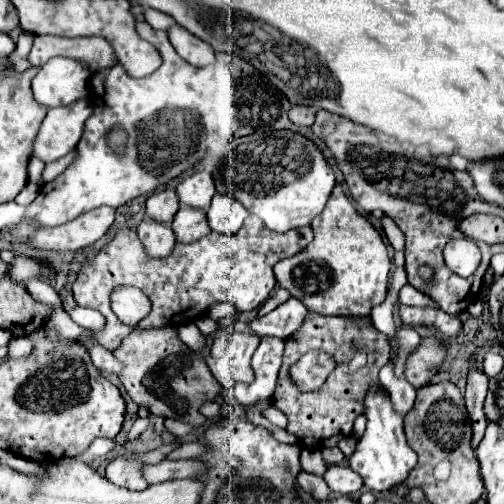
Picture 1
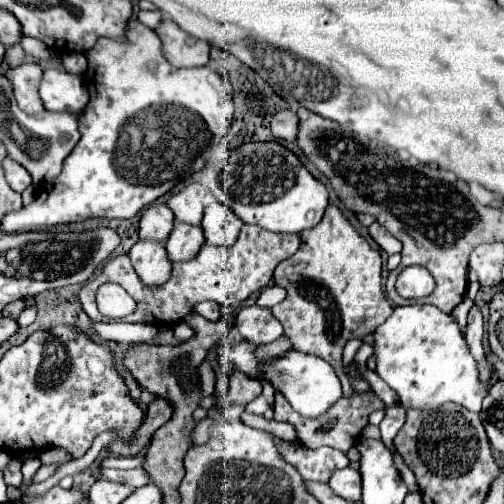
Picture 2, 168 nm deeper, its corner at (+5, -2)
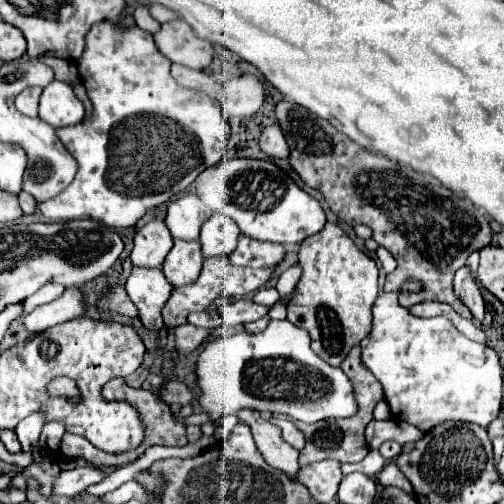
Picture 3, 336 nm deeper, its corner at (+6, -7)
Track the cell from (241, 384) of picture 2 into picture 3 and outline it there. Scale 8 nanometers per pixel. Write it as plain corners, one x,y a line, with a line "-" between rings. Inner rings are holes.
240,409
236,413
236,417
252,429
254,441
256,441
260,453
264,455
266,463
296,477
296,471
300,467
300,463
298,463
300,451
282,441
280,429
270,425
268,421
264,421
260,417
260,411
256,411
256,409

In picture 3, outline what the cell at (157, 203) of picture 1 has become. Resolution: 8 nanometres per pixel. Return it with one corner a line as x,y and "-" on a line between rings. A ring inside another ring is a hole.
154,219
136,231
132,265
142,267
160,267
168,251
172,249
172,235
162,219

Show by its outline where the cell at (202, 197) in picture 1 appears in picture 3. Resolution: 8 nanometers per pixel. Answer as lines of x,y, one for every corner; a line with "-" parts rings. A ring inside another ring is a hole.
184,195
168,205
166,225
176,239
198,239
202,223
212,215
212,211
202,203
198,195

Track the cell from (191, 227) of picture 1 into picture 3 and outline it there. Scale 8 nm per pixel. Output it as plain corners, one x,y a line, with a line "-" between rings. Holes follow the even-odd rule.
174,239
174,247
166,255
162,263
162,271
166,279
174,285
186,285
194,283
202,269
202,251
198,241
182,241

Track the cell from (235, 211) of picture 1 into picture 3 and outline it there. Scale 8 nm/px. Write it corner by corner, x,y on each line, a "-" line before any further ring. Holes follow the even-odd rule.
214,213
200,229
200,243
202,243
202,255
232,255
236,249
240,231
234,219
230,219
224,213

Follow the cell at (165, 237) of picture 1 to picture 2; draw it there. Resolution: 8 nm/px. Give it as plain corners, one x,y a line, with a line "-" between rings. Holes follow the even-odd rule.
139,240
129,250
131,264
145,286
159,288
167,278
171,278
171,262
165,254
165,246
161,242
143,242

